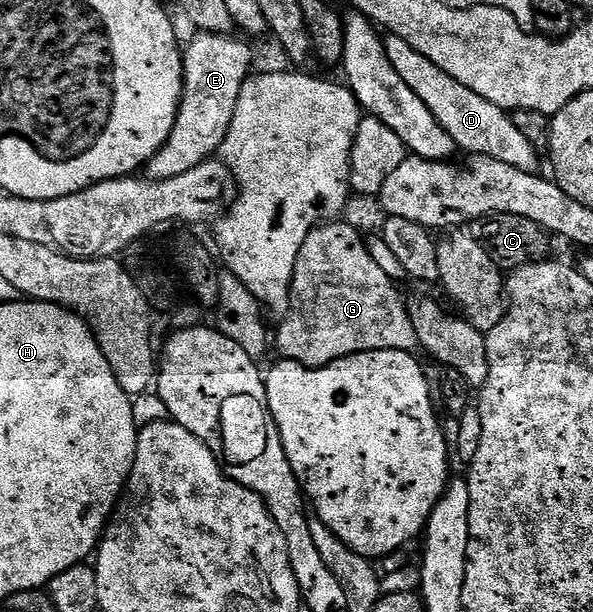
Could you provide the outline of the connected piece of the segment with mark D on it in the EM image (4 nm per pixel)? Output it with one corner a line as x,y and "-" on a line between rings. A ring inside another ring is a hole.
386,35
383,41
385,53
395,74
399,74
399,78
407,82
407,86
415,92
423,106
427,106
427,110
435,114
439,126
443,126
443,130
451,134
462,153
465,151
465,154
474,156
499,158
499,162
507,162
507,166
515,166
524,172
538,171
538,149
527,138
523,138
523,134
519,134
512,115
506,109
487,102
487,98
479,98
475,90
467,90
467,86
455,82
455,78
439,70
435,62
423,58
423,54
407,46
403,38

